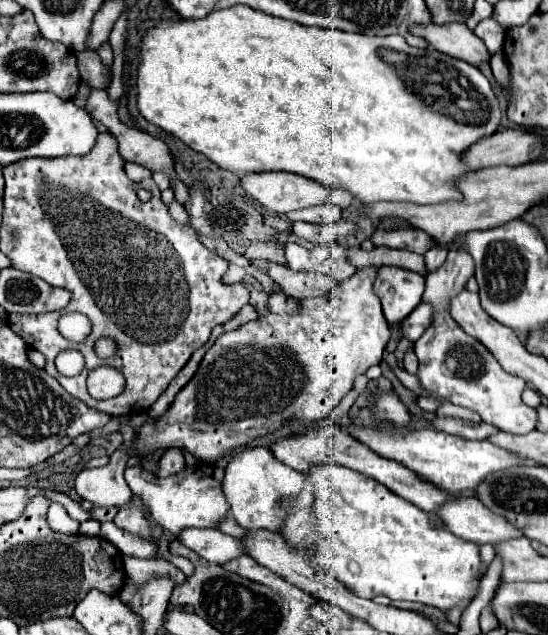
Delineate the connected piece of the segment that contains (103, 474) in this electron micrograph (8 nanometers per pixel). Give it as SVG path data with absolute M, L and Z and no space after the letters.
M122 417L120 433L124 443L110 455L110 463L98 469L82 469L76 477L76 493L90 501L94 507L124 507L132 499L132 491L124 479L126 461L130 459L130 441L134 439L134 429Z

